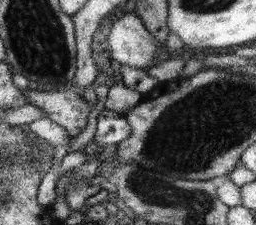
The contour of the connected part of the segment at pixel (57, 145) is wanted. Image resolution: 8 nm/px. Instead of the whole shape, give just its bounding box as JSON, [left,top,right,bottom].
[23,117,73,170]

